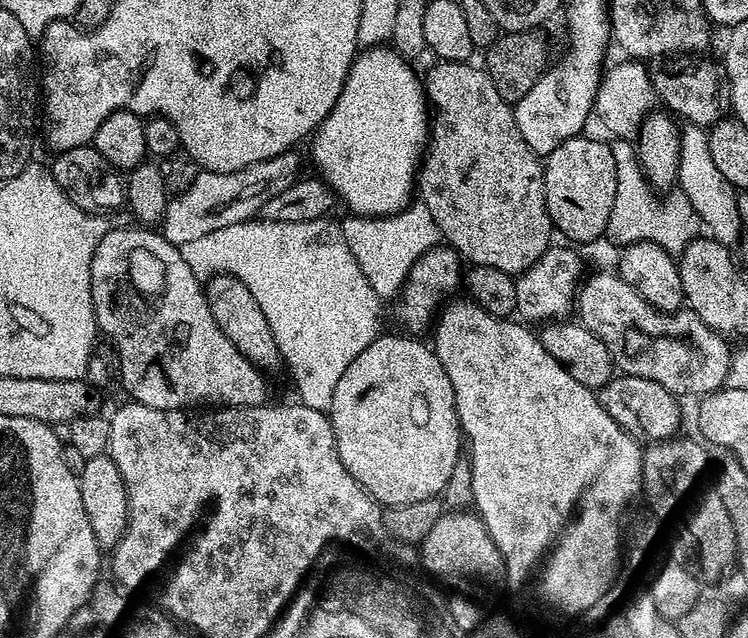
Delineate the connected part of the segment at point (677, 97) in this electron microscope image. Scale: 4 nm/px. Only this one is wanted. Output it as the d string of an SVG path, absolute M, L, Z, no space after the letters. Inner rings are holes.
M677 54L661 59L659 63L649 63L647 70L652 89L656 91L657 101L661 105L664 103L663 107L669 113L677 117L680 115L682 119L688 120L684 122L689 125L707 130L732 112L732 83L719 59L711 60L708 54Z

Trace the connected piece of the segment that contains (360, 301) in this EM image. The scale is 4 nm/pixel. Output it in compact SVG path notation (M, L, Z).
M253 218L234 226L222 226L222 230L179 245L179 249L182 258L186 258L186 266L194 270L201 282L213 274L236 276L238 282L254 294L254 302L258 302L262 314L266 314L266 322L270 322L270 334L274 334L283 367L288 367L292 375L292 384L300 395L297 396L299 403L310 406L310 410L328 412L334 402L334 386L338 386L338 378L342 378L346 366L382 332L381 297L374 294L362 270L358 270L358 262L354 262L354 254L350 254L350 246L346 246L346 238L342 238L339 223L332 218L310 222Z

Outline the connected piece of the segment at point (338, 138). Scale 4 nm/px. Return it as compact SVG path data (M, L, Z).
M391 46L364 48L352 61L334 110L310 137L317 173L344 199L349 213L392 216L413 199L418 161L428 143L430 105L412 67Z

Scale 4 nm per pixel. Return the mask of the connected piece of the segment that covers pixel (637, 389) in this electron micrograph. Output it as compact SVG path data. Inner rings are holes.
M616 374L610 382L606 382L606 386L599 388L598 395L610 418L614 418L618 426L625 428L641 442L670 440L681 431L681 401L670 390L658 386L658 382L650 378Z

